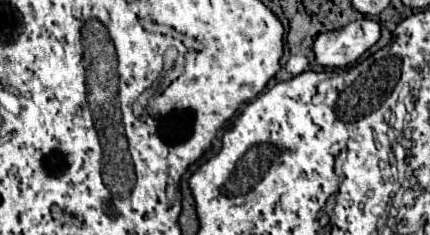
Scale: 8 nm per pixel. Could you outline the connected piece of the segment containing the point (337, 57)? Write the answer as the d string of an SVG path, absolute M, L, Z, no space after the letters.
M362 18L350 22L344 28L324 32L314 40L314 60L320 66L328 68L342 68L354 64L372 44L380 38L380 26L370 20Z

